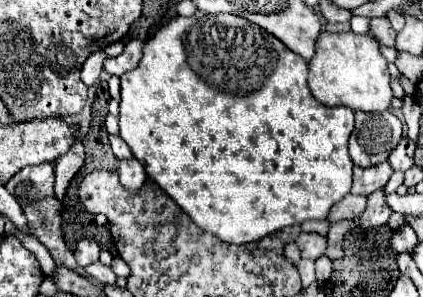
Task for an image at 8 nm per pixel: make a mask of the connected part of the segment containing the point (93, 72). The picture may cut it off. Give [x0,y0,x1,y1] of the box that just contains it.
[82,52,106,86]

